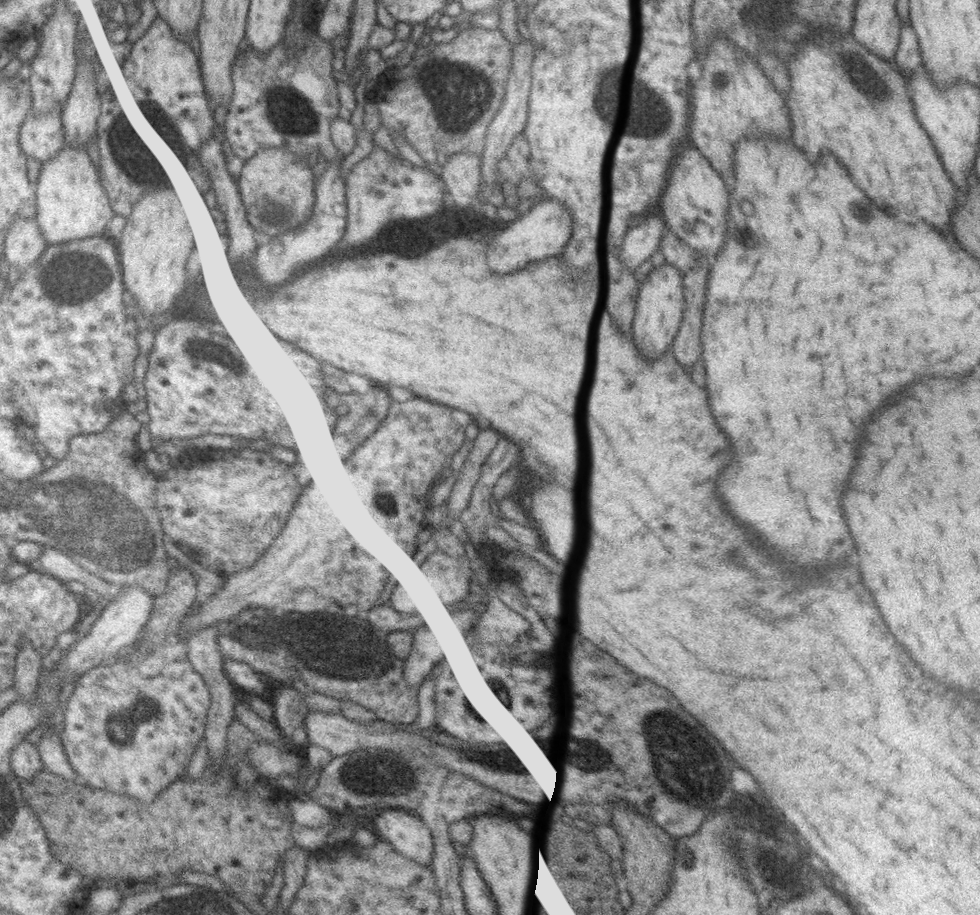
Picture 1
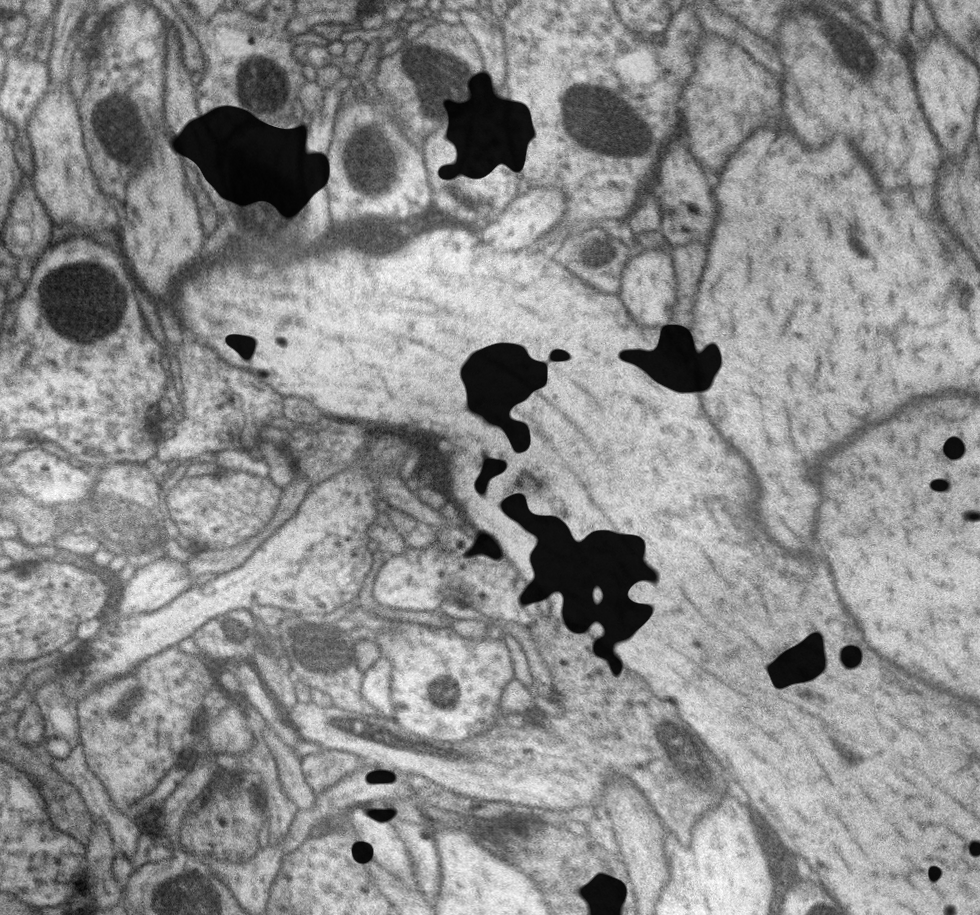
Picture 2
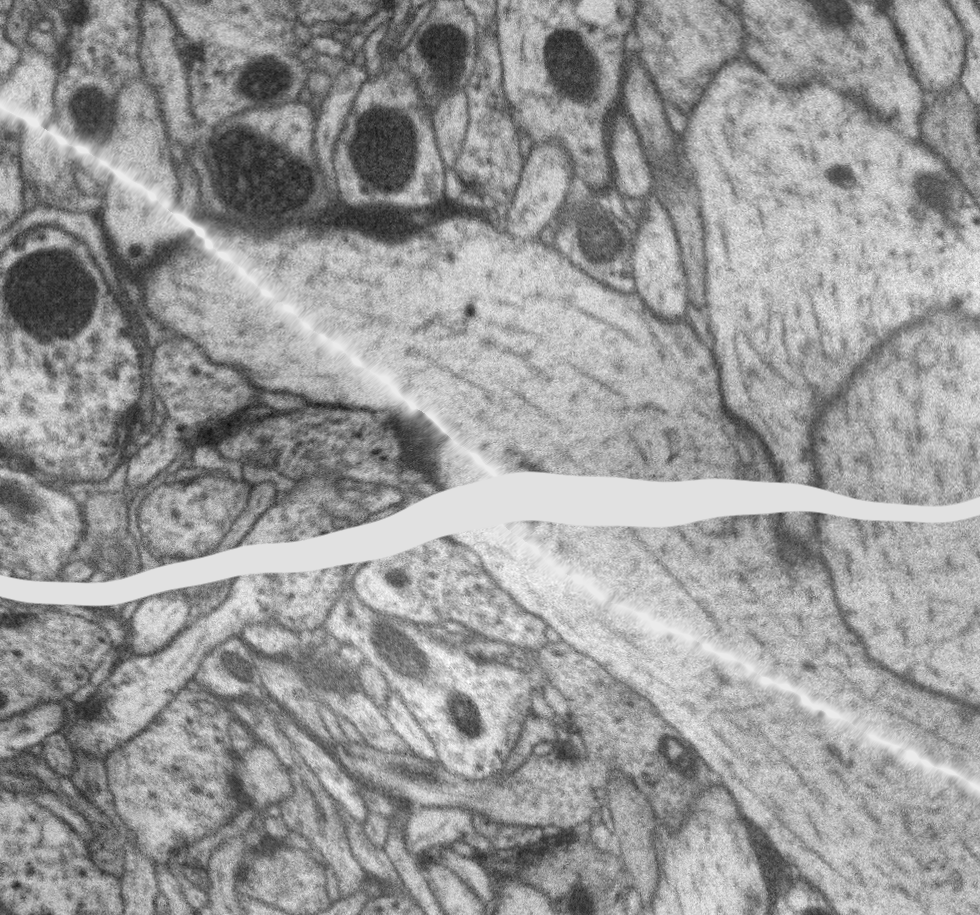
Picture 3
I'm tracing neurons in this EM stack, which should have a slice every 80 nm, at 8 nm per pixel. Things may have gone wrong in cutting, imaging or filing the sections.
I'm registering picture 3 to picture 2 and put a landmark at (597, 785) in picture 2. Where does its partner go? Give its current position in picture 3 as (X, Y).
(606, 800)

